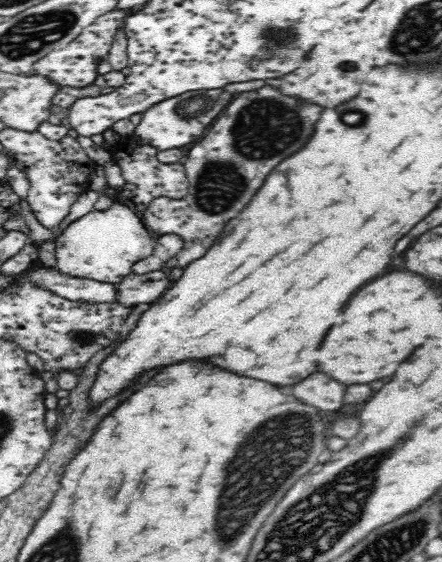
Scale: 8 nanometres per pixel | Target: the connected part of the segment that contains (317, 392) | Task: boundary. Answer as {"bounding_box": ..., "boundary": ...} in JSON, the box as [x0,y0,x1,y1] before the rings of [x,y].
{"bounding_box":[293,371,347,411],"boundary":[[[315,371],[307,375],[303,381],[293,385],[293,393],[305,401],[315,405],[319,410],[333,411],[343,405],[347,385],[333,379],[325,371]]]}

